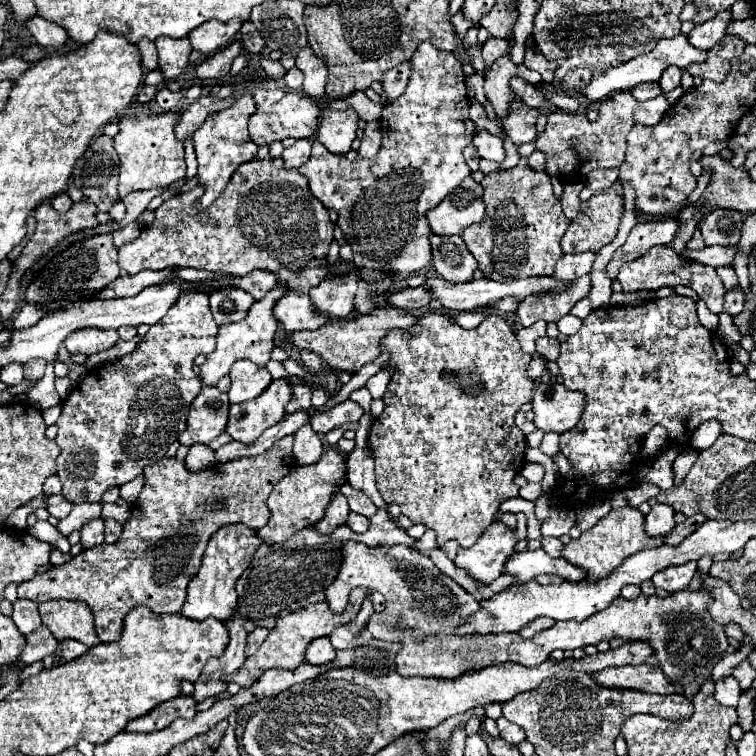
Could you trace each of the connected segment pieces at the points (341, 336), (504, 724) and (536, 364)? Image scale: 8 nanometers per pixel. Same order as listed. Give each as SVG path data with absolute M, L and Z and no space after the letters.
M375 308L371 314L365 316L357 316L353 320L337 320L331 324L321 326L319 330L301 330L301 332L293 332L287 334L287 346L291 348L307 348L313 350L315 354L319 354L331 368L335 368L337 372L359 372L363 364L373 362L379 352L381 352L381 340L383 336L387 336L387 332L391 330L407 330L415 324L415 316L405 312L405 310L395 310L395 308Z
M499 718L497 720L497 726L499 726L499 732L501 732L501 738L511 742L511 744L519 744L525 740L525 732L523 728L519 728L517 724L509 722L507 718Z
M535 356L533 360L531 360L531 364L527 366L527 376L531 378L531 380L539 380L541 376L543 376L543 372L547 370L547 360L543 360L541 356Z

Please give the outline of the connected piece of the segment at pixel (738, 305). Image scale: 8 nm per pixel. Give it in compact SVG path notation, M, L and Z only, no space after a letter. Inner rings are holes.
M741 288L729 290L725 294L725 312L729 316L737 316L739 312L743 312L743 306L745 306L745 294Z

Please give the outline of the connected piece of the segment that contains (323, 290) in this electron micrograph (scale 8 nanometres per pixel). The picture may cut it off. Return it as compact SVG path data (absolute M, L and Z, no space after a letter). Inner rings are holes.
M349 272L341 276L335 274L333 278L323 280L319 286L309 290L309 296L319 312L327 314L329 318L345 318L355 308L353 304L355 292L357 292L357 274Z

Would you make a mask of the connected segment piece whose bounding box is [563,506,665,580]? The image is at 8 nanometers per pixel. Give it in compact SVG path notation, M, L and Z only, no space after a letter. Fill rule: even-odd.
M625 506L611 510L599 524L595 524L591 530L583 532L577 540L571 540L563 548L563 558L567 558L571 564L583 568L589 572L587 580L601 580L607 578L619 564L623 564L625 558L631 554L643 550L643 548L657 548L665 544L665 536L647 536L645 534L645 514L641 514L637 508Z

